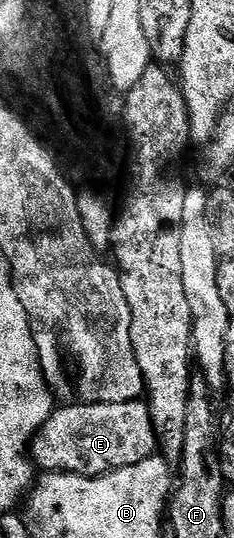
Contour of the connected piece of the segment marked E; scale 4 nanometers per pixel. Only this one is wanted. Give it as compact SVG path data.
M128 399L122 403L76 402L70 407L58 406L54 409L49 420L33 436L31 462L34 468L42 472L66 471L72 475L105 475L120 467L139 465L139 461L150 459L158 450L148 402L141 399Z

